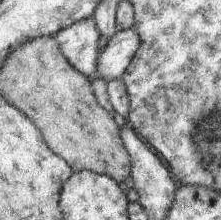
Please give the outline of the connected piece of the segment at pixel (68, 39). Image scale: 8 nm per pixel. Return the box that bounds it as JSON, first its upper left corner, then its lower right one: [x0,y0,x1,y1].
[54,16,100,81]

